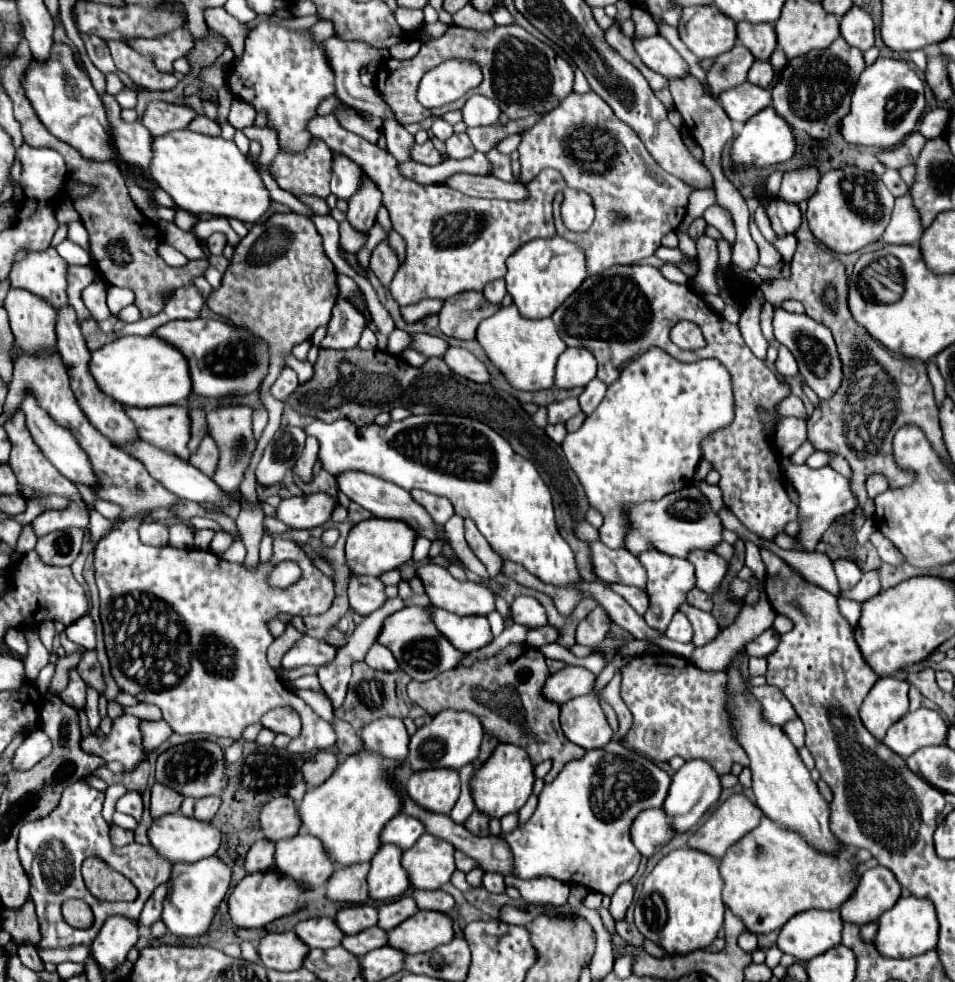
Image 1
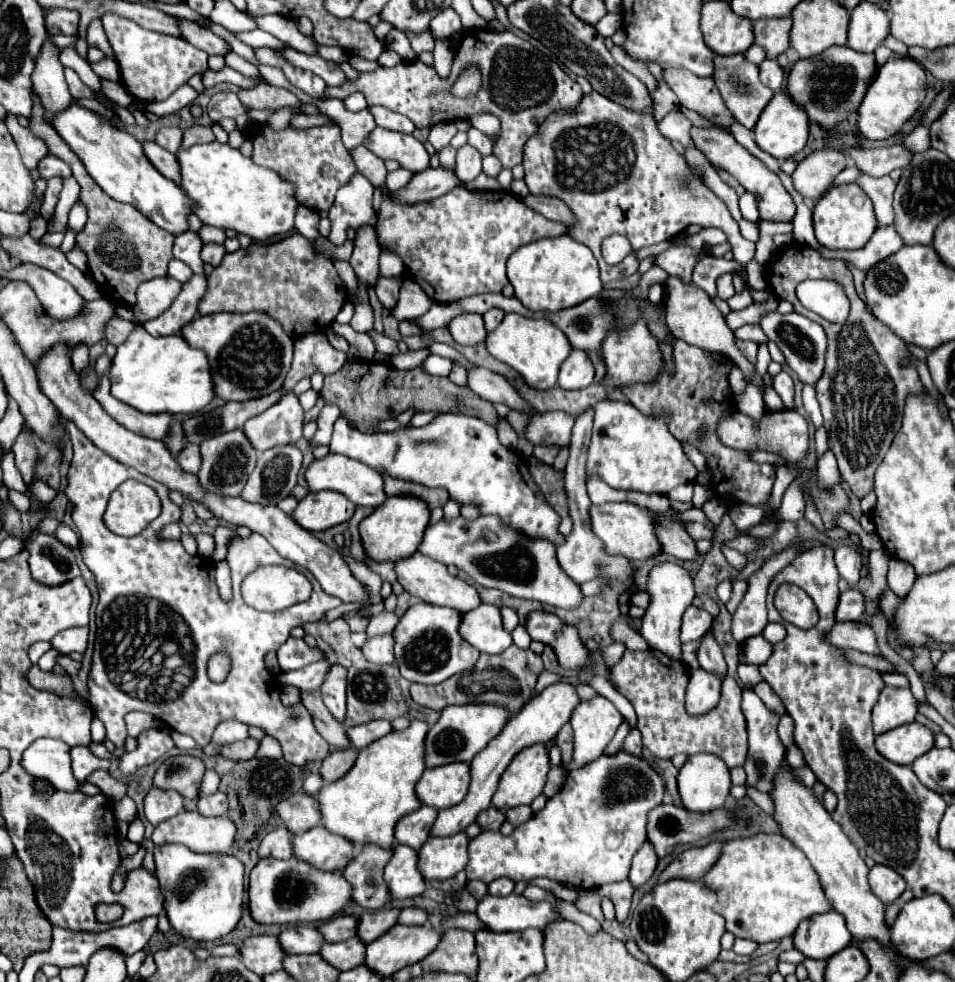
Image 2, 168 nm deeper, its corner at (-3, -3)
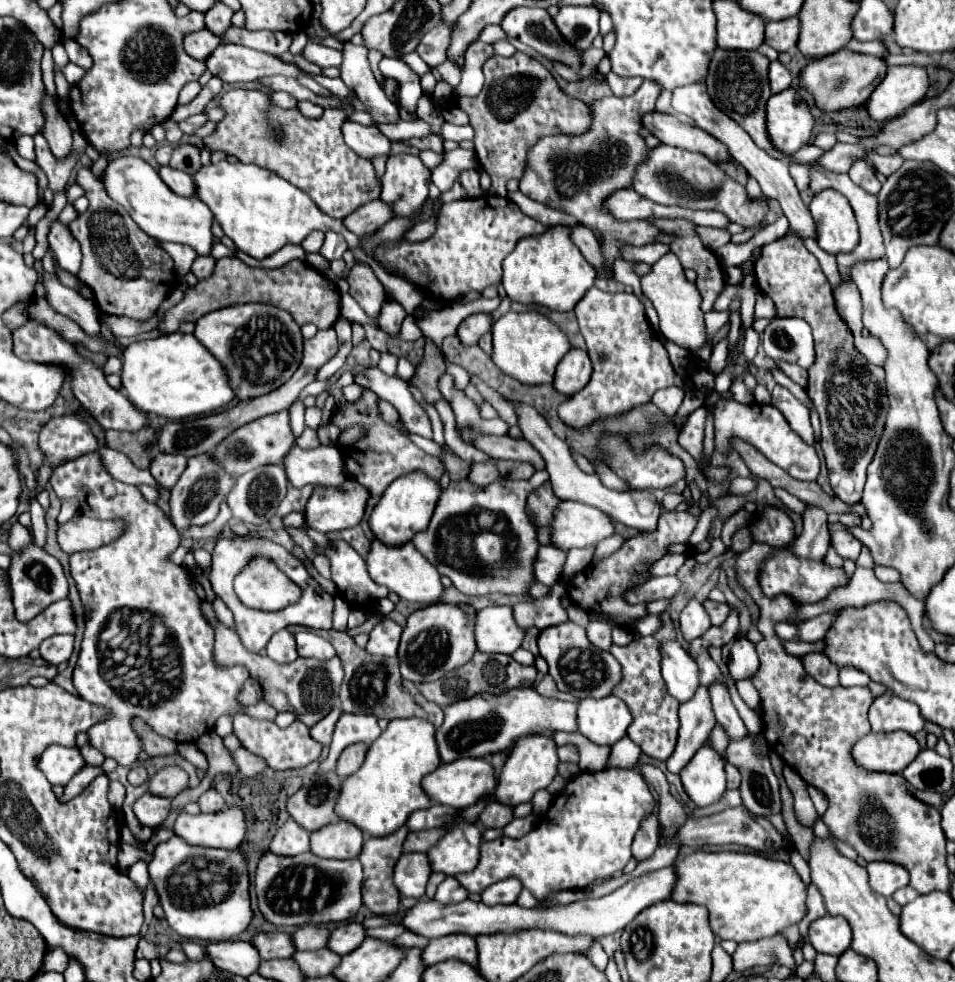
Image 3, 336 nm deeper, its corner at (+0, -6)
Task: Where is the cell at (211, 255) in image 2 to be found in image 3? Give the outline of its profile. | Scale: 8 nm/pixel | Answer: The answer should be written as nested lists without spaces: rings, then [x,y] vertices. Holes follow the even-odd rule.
[[[199,256],[195,262],[193,262],[193,266],[191,266],[191,272],[199,278],[199,280],[205,280],[205,278],[209,278],[211,276],[211,272],[213,272],[213,268],[215,268],[215,258],[213,256]]]

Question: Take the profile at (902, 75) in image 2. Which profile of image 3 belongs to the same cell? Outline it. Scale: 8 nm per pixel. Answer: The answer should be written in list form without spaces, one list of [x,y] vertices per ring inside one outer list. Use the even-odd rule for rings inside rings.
[[[889,66],[881,84],[873,90],[867,112],[875,122],[887,122],[923,100],[927,94],[927,72],[921,66]]]

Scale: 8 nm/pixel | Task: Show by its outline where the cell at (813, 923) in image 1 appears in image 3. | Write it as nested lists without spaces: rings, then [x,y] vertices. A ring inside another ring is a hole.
[[[823,916],[809,924],[807,940],[821,954],[841,956],[851,944],[851,928],[843,916]]]

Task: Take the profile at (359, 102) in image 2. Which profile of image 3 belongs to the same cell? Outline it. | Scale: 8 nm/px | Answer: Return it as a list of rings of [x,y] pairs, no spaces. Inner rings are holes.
[[[231,90],[221,98],[221,106],[225,108],[227,116],[217,124],[217,132],[213,136],[205,138],[205,144],[213,150],[225,150],[227,154],[235,154],[245,164],[257,164],[261,168],[273,170],[297,188],[301,188],[321,212],[325,212],[331,218],[343,220],[349,216],[355,208],[363,206],[369,200],[379,198],[381,186],[375,178],[373,164],[361,156],[357,156],[347,144],[343,142],[341,124],[347,118],[345,110],[325,110],[321,118],[309,120],[301,116],[297,108],[281,110],[269,104],[269,96],[257,90]]]

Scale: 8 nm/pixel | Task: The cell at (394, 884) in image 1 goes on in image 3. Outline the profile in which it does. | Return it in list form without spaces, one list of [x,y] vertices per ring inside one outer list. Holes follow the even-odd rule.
[[[403,852],[393,868],[393,882],[401,896],[421,898],[425,894],[425,884],[429,880],[431,868],[427,854]]]

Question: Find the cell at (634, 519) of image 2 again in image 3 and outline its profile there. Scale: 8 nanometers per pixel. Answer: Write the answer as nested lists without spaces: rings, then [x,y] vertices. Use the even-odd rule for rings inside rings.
[[[565,500],[559,504],[553,520],[553,544],[563,550],[595,548],[601,540],[615,534],[611,518],[583,502]]]

